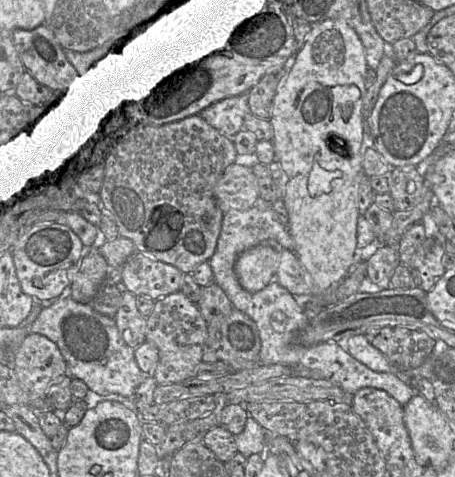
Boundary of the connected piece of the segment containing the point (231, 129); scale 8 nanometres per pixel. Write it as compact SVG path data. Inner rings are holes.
M248 92L238 96L228 97L217 101L201 110L198 115L202 117L209 125L218 130L222 135L233 141L234 136L244 129L244 117L251 113L248 103Z

